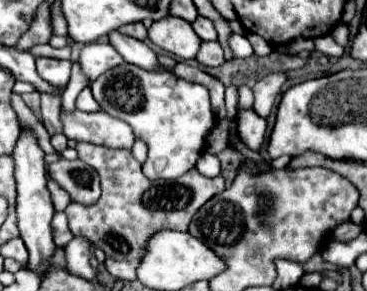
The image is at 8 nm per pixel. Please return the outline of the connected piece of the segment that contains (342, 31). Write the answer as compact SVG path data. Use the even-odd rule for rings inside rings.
M338 23L334 30L334 39L335 41L343 47L349 45L350 42L350 33L348 26L345 23Z

